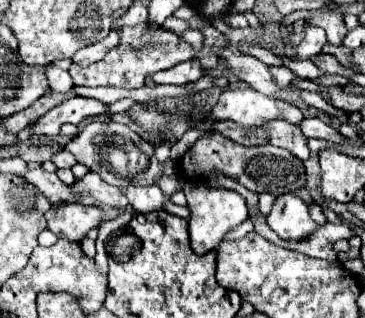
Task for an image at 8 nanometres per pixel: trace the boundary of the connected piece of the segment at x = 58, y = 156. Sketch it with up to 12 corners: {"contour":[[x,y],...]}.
{"contour":[[60,150],[52,156],[56,168],[72,168],[76,158],[68,150]]}

